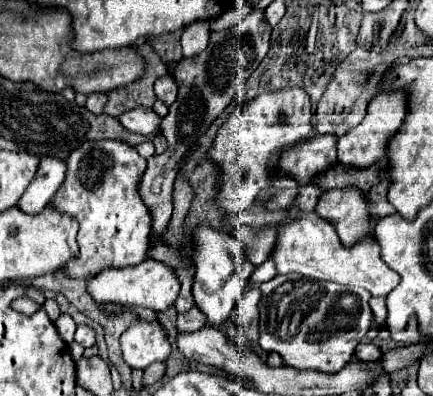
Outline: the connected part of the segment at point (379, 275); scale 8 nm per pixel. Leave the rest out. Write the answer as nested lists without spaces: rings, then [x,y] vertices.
[[[300,213],[300,219],[278,225],[278,239],[272,251],[278,273],[298,271],[306,277],[320,281],[334,281],[342,285],[356,285],[370,291],[370,295],[388,295],[400,281],[398,273],[392,271],[380,257],[380,247],[375,239],[365,238],[354,245],[344,247],[328,221],[316,213]]]

